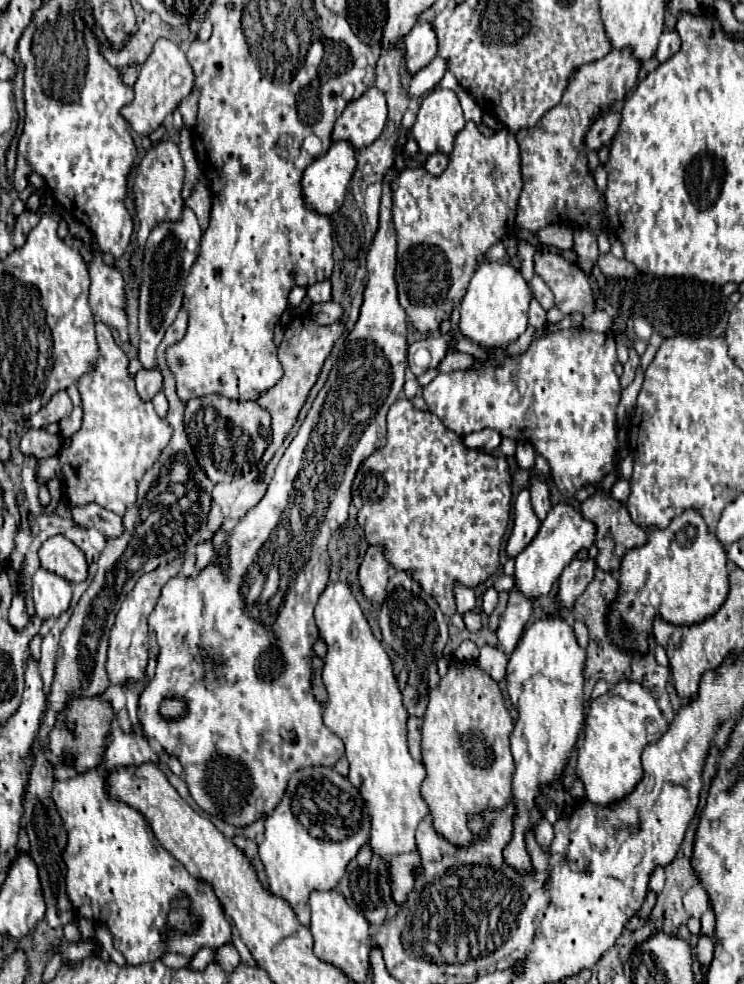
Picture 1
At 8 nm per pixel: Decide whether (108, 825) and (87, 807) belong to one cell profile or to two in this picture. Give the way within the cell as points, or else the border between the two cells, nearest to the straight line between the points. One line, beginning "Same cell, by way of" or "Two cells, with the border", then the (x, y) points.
Same cell, by way of (96, 819)

